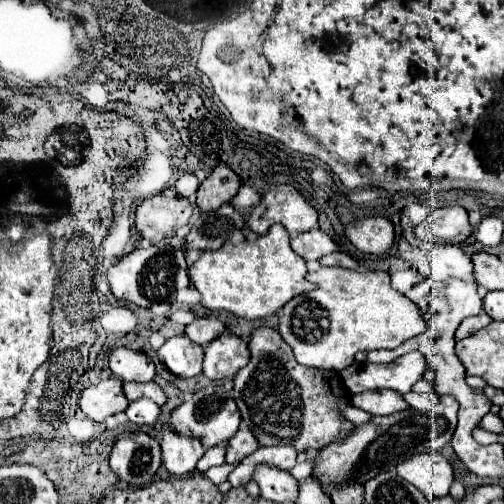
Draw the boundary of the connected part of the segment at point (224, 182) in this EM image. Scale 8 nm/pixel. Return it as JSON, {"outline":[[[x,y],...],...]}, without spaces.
{"outline":[[[218,165],[212,175],[200,185],[196,205],[200,211],[216,211],[224,203],[228,203],[240,189],[240,177],[228,167],[228,165]]]}

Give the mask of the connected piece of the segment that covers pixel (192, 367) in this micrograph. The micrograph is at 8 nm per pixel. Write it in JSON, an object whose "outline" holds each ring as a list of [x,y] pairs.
{"outline":[[[186,335],[168,339],[158,349],[158,359],[178,377],[196,377],[202,373],[204,347],[192,343]]]}

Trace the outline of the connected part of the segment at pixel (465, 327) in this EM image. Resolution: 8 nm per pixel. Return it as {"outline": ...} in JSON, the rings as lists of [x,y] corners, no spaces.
{"outline":[[[482,311],[480,315],[466,317],[466,319],[460,323],[458,331],[456,331],[456,341],[460,341],[460,339],[466,339],[466,337],[474,335],[476,331],[480,331],[482,327],[486,327],[486,325],[490,325],[490,323],[492,323],[492,319],[490,319],[484,311]]]}

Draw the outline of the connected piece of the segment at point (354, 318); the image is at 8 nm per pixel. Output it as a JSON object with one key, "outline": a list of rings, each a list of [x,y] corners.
{"outline":[[[322,267],[314,273],[308,273],[308,281],[316,283],[318,289],[302,293],[288,301],[282,307],[280,317],[280,335],[292,347],[294,357],[300,365],[342,371],[354,363],[354,355],[358,351],[374,351],[374,349],[394,349],[404,341],[420,335],[426,329],[426,321],[420,317],[420,311],[404,297],[400,291],[392,289],[390,275],[384,271],[350,271],[342,267]]]}

